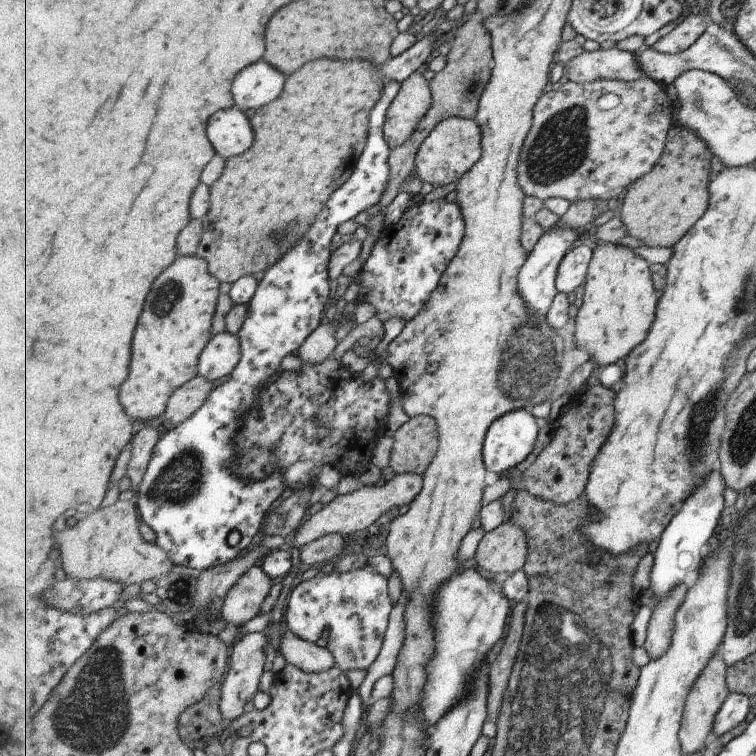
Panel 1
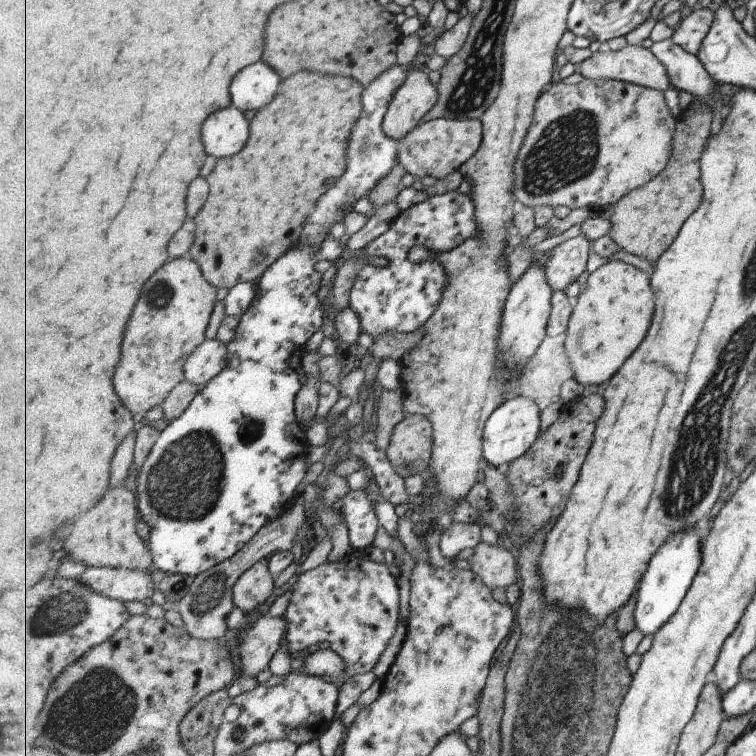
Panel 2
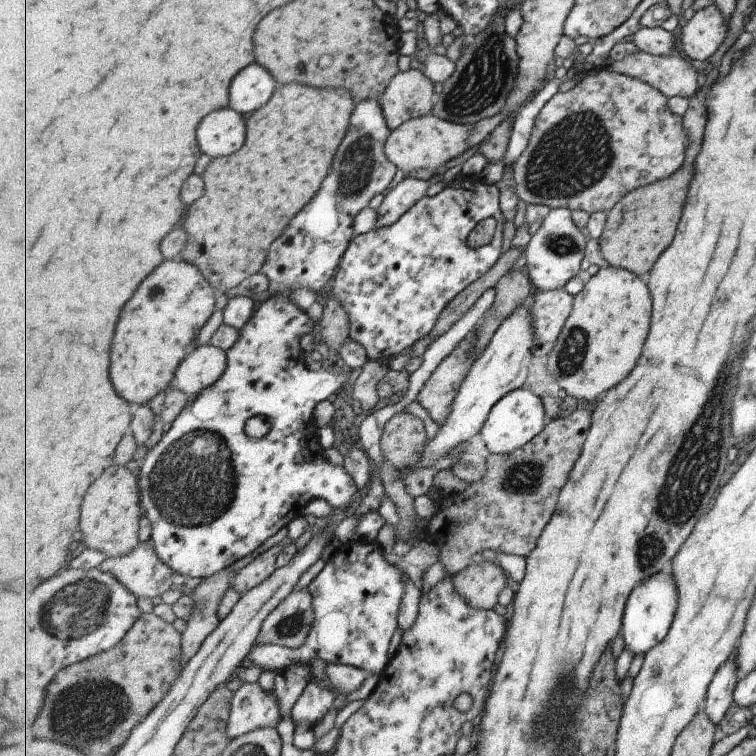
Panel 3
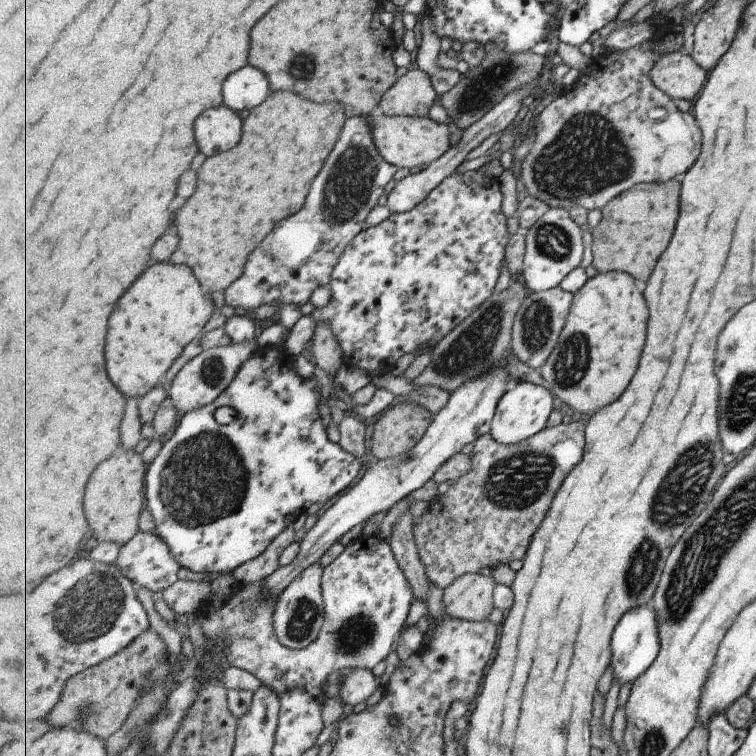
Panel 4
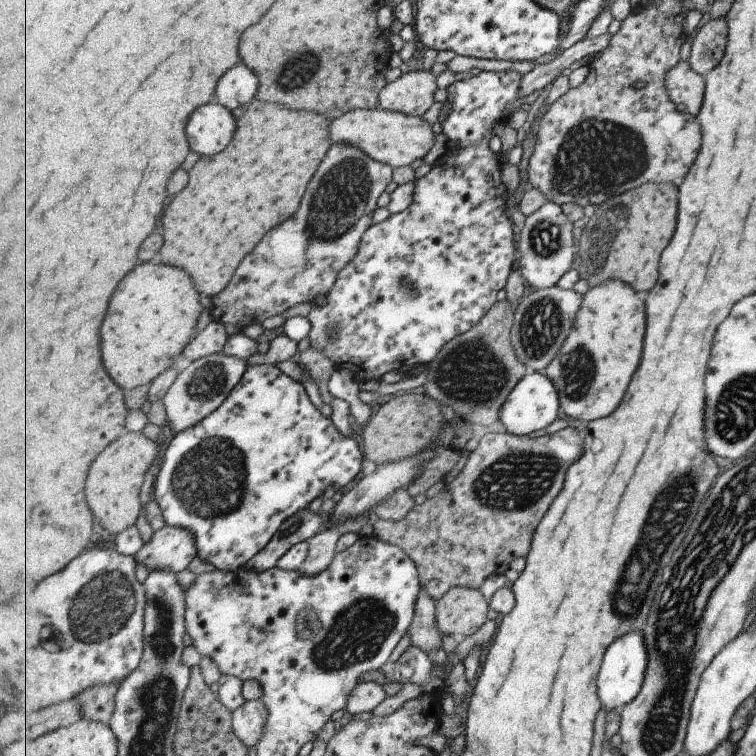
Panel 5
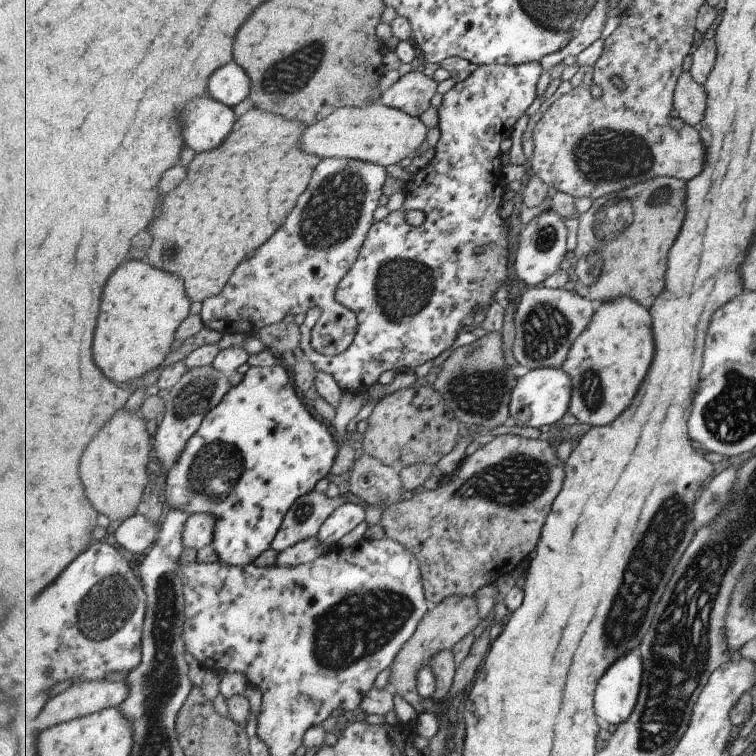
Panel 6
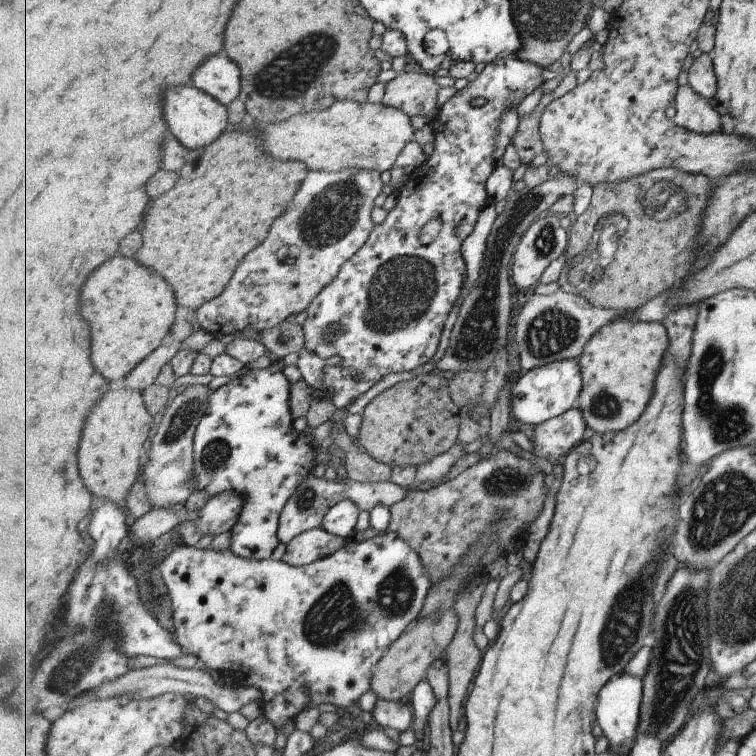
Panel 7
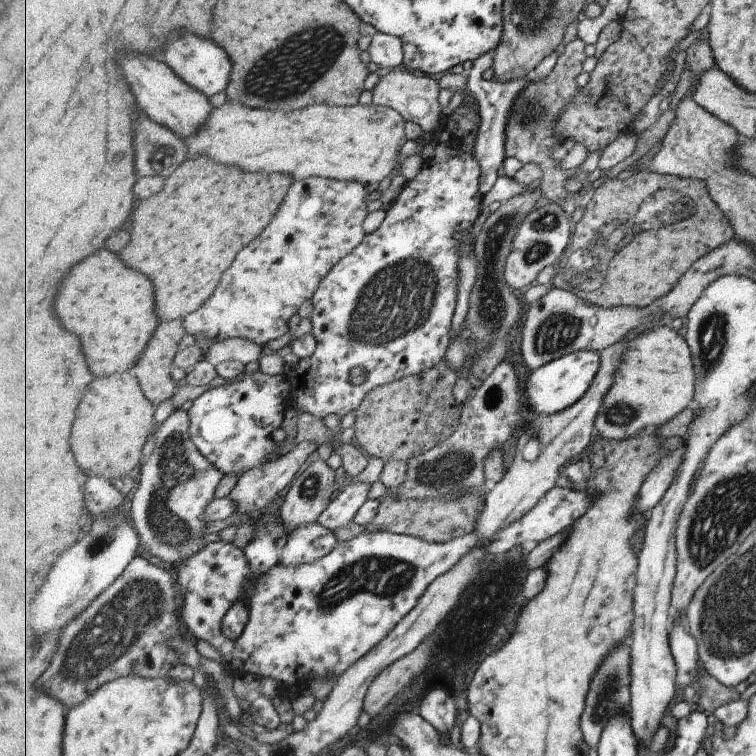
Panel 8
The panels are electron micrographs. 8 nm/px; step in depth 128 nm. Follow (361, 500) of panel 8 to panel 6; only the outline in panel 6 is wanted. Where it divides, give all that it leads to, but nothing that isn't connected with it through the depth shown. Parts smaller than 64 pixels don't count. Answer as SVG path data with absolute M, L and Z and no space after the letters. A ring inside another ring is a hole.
M357 502L343 503L326 520L322 530L319 531L318 537L329 547L332 545L337 547L337 542L345 534L349 534L354 528L357 528L364 520L367 520L365 507L357 504Z

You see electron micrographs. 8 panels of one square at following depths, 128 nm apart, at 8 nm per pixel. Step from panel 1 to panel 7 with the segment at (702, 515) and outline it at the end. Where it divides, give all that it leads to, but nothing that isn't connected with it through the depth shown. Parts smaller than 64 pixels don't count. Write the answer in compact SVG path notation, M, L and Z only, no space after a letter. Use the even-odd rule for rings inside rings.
M623 670L617 678L609 680L603 686L603 692L599 694L599 708L597 708L597 716L599 716L599 724L602 726L602 734L606 737L609 750L628 755L633 750L635 744L636 730L640 721L643 702L643 679L633 676Z

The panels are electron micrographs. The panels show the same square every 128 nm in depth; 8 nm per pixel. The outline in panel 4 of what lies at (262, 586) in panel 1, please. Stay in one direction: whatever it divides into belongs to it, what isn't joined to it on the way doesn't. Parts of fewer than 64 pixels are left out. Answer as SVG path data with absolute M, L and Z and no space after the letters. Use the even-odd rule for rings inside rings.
M289 527L267 547L267 550L260 554L253 561L246 562L239 567L233 575L243 587L249 587L253 583L264 581L270 574L273 574L280 567L280 559L283 552L295 542L295 531Z

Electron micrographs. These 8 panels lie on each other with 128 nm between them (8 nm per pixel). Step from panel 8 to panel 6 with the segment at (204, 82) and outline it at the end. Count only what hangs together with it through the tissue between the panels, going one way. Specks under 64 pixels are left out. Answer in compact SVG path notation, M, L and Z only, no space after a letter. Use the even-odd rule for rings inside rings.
M235 62L227 64L227 68L221 68L219 72L215 72L215 76L211 76L211 96L219 102L234 107L249 98L249 92L251 78Z

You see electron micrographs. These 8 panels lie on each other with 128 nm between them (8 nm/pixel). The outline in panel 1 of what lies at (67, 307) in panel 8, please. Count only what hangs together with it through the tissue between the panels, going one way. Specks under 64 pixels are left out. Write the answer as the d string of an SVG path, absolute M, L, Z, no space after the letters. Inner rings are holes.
M197 255L181 256L155 280L155 288L151 290L151 300L147 300L147 308L139 320L139 332L135 332L135 360L131 360L131 376L123 384L123 408L133 420L153 420L163 416L169 399L178 388L187 384L198 375L199 357L203 349L214 338L213 325L218 300L220 280L212 275L205 258Z

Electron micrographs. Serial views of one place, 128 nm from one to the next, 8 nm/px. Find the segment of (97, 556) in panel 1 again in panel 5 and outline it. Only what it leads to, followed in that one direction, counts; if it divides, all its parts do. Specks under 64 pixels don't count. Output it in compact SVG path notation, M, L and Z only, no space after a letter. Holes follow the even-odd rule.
M129 431L115 440L107 452L99 454L99 460L91 466L91 476L87 478L87 500L95 512L95 518L104 528L104 536L115 538L137 524L143 510L141 490L145 484L145 474L157 456L157 442L159 440L153 442L145 438L141 431Z

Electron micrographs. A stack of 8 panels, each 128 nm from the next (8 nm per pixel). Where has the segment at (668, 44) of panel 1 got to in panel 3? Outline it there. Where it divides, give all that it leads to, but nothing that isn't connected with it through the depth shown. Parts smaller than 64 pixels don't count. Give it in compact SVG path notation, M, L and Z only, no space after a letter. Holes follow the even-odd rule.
M713 3L697 10L680 34L683 54L692 62L713 61L713 54L725 42L729 26L719 7Z

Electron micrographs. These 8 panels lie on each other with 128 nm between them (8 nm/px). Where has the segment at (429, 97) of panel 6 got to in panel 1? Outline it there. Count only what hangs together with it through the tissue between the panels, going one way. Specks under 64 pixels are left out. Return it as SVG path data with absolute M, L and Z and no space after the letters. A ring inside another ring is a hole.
M423 69L415 71L407 80L402 82L400 91L389 105L383 125L383 134L391 151L405 145L418 130L426 114L434 104L434 93L430 81L423 76Z

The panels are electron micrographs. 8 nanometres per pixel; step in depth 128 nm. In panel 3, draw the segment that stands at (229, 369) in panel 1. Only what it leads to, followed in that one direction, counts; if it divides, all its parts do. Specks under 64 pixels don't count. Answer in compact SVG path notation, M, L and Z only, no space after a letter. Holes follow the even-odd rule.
M211 342L201 345L179 365L173 386L195 398L208 386L214 385L226 373L228 354Z

